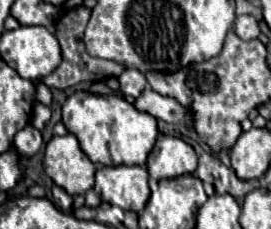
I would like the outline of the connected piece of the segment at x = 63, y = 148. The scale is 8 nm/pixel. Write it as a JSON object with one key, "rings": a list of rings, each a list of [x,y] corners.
{"rings":[[[71,133],[65,137],[55,135],[45,145],[43,167],[55,185],[63,187],[69,195],[85,195],[93,187],[95,165]]]}

